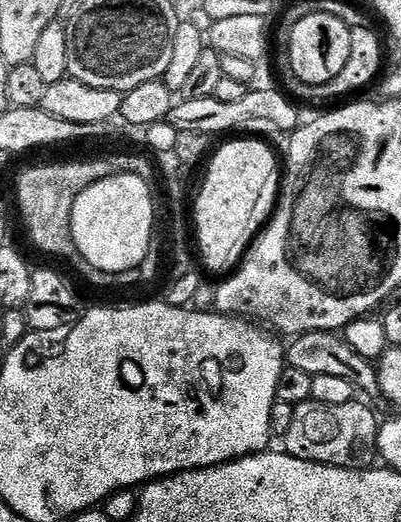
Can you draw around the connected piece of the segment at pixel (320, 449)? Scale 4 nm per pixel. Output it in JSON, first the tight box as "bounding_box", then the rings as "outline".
{"bounding_box":[283,400,379,470],"outline":[[[310,400],[294,405],[291,432],[283,436],[284,453],[322,462],[328,466],[342,466],[348,470],[364,470],[378,461],[377,432],[379,417],[360,400],[345,404],[325,404]]]}

